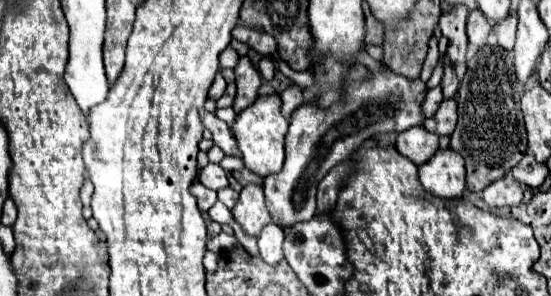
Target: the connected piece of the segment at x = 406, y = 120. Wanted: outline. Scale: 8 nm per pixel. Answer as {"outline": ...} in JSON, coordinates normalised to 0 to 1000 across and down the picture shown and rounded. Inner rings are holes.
{"outline":[[[675,243],[675,277],[632,277],[632,331],[599,358],[595,372],[574,372],[574,358],[544,358],[530,385],[530,419],[519,453],[519,547],[508,588],[479,601],[483,696],[494,743],[515,777],[541,750],[555,750],[574,723],[574,635],[577,615],[610,561],[632,541],[672,459],[697,446],[730,446],[766,419],[762,351],[770,338],[773,284],[766,270],[740,270],[733,257],[701,243]]]}

